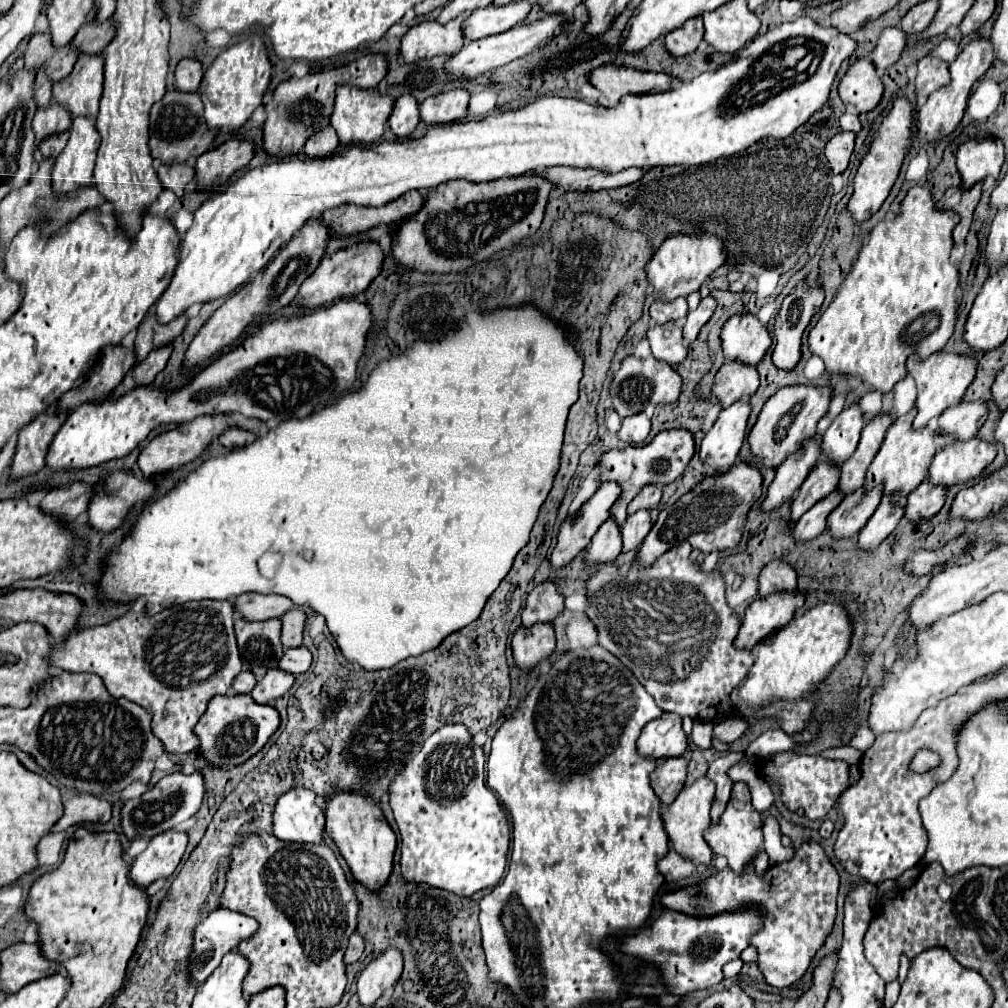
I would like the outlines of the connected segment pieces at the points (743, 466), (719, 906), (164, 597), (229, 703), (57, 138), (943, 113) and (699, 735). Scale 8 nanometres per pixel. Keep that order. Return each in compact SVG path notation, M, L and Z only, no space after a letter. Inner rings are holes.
M739 460L727 472L717 472L719 476L705 476L699 484L695 484L687 494L683 494L673 506L667 506L659 512L651 532L641 544L637 568L653 564L663 552L673 548L683 540L693 540L693 550L701 554L709 554L713 548L727 550L735 548L741 542L743 528L747 522L747 512L761 498L763 476L757 466Z
M803 844L795 848L795 856L787 862L769 866L763 876L757 876L753 864L747 864L743 874L733 874L723 868L707 880L683 886L663 894L659 904L667 910L695 918L711 918L743 908L763 910L763 928L749 940L757 948L757 966L765 982L775 988L789 988L809 968L817 950L833 930L835 898L839 890L839 874L819 844Z
M523 304L523 306L509 306L509 308L495 308L493 312L481 312L481 310L475 310L475 312L467 312L463 316L463 320L459 322L459 326L451 332L447 332L445 336L441 336L437 342L415 342L411 344L403 354L399 356L393 356L389 360L383 360L381 364L377 364L377 368L369 374L365 386L357 392L349 392L345 396L341 396L335 404L331 404L329 408L323 408L323 410L317 410L305 418L291 418L291 420L285 420L281 422L277 428L269 430L267 436L263 438L257 438L255 442L239 448L239 450L233 450L225 456L217 456L217 458L207 458L195 472L191 472L185 480L177 482L165 496L153 500L153 502L147 502L143 512L139 514L137 518L137 524L123 536L121 544L113 546L113 550L107 554L105 558L105 564L101 568L101 580L97 584L97 596L99 600L107 600L107 602L115 602L115 604L131 604L131 602L137 602L137 600L143 600L143 606L145 606L145 612L149 616L165 610L165 608L171 608L171 606L177 606L177 604L185 604L185 602L191 602L191 600L227 600L229 596L241 596L245 592L257 592L257 594L281 594L281 596L287 596L291 598L291 602L295 606L309 606L315 614L321 614L327 622L327 628L331 632L331 636L335 638L337 642L337 648L339 652L345 656L347 662L355 662L359 664L363 670L383 670L383 668L391 668L395 666L397 662L405 660L405 658L411 658L411 656L419 656L427 650L433 650L441 644L443 638L447 638L449 634L469 626L471 622L475 622L487 602L487 598L495 592L495 588L499 586L499 582L505 578L505 574L511 570L513 566L513 560L517 556L517 552L529 542L529 532L537 520L537 514L539 514L539 508L541 504L545 502L549 490L553 488L553 478L559 470L559 460L561 460L561 444L563 444L563 430L565 430L565 420L567 420L567 412L569 408L577 402L579 398L579 380L583 378L583 356L575 350L575 336L573 332L569 332L569 326L563 326L559 324L557 320L553 320L547 312L543 312L541 308L535 308L533 304ZM265 552L279 552L281 554L281 564L275 572L275 576L271 580L263 578L257 570L257 560L265 554Z
M215 696L211 698L207 712L195 726L195 736L199 738L197 752L215 768L229 770L231 766L239 766L247 762L253 754L257 754L271 734L279 726L279 712L271 706L259 706L251 700L251 696Z
M65 130L65 132L61 132L61 134L51 134L51 136L47 136L47 138L39 144L39 150L41 150L43 158L57 158L57 156L63 152L67 140L69 140L69 130Z
M973 38L965 44L965 48L957 54L957 58L949 64L949 74L951 74L951 80L947 86L935 90L927 102L919 108L919 132L927 134L927 140L933 142L933 140L939 140L943 136L949 136L957 124L961 122L963 118L963 112L965 112L965 106L967 106L967 96L969 96L969 90L971 86L985 74L985 70L993 64L995 60L995 52L993 52L993 44L991 40L985 40L985 38Z
M695 722L693 732L691 732L691 740L697 748L701 750L709 750L711 748L711 734L713 734L713 724L699 724Z

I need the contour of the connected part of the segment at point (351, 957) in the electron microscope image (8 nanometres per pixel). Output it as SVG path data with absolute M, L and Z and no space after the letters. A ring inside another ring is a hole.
M353 932L351 938L349 938L349 944L347 944L347 950L345 950L345 964L357 962L361 958L361 954L363 954L363 948L365 948L363 938L357 932Z

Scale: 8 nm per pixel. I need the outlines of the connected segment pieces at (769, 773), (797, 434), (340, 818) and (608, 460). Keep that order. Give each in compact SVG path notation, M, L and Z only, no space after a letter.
M777 752L769 758L759 760L757 772L769 786L779 786L781 790L781 802L789 812L797 812L799 808L805 810L805 816L809 820L819 820L825 818L825 814L833 808L835 800L839 794L849 786L849 764L843 760L827 760L823 756L807 756L807 754L797 754L797 752Z
M793 384L777 390L763 406L755 426L751 428L749 434L749 444L755 456L767 466L767 468L777 468L787 454L793 454L795 450L801 448L803 440L811 438L815 434L817 422L825 416L829 402L831 402L833 388L831 386L803 386L803 384Z
M335 792L335 796L325 800L325 830L337 844L341 856L351 868L353 878L359 884L369 890L379 890L385 886L393 868L395 834L373 798L359 796L355 792Z
M665 430L659 432L653 442L649 442L647 446L627 446L625 450L611 450L603 456L601 464L605 466L605 474L601 476L601 482L605 480L615 480L621 484L623 492L619 496L619 500L615 502L615 506L611 508L611 514L615 516L615 520L619 524L625 522L627 518L627 504L629 500L647 484L669 484L673 480L677 480L683 470L687 468L691 456L695 452L695 442L693 442L693 434L689 430Z

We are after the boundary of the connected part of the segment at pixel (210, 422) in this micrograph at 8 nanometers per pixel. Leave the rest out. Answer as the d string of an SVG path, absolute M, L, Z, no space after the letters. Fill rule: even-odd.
M219 414L219 416L197 416L195 420L191 422L185 422L185 424L179 424L177 428L169 430L169 432L163 432L159 436L155 436L139 454L137 458L137 464L143 472L145 478L151 478L155 474L163 474L167 470L175 470L187 462L193 462L207 446L211 440L215 440L219 436L219 432L227 430L227 422L225 422L225 414Z

